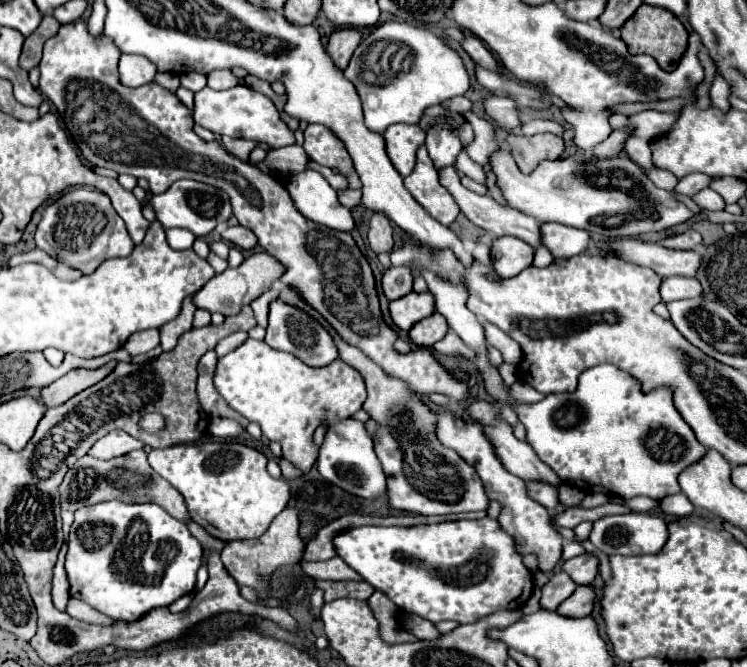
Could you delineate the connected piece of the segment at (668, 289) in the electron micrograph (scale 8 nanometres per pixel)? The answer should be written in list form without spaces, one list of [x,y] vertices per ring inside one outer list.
[[[668,277],[662,281],[660,287],[664,301],[676,301],[676,299],[694,299],[702,295],[702,285],[698,279],[688,277]]]

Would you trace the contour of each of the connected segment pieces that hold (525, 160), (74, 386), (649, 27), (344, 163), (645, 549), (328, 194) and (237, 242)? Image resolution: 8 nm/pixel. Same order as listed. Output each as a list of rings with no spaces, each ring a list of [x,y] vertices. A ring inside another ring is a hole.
[[[540,133],[540,135],[532,135],[532,137],[510,135],[508,145],[510,145],[510,151],[514,155],[518,169],[526,175],[542,159],[560,159],[560,155],[564,151],[562,137],[552,135],[552,133]]]
[[[110,361],[98,369],[72,369],[68,375],[56,379],[54,383],[46,385],[42,389],[42,399],[44,403],[48,403],[48,407],[52,405],[62,405],[68,399],[72,399],[74,395],[78,395],[80,391],[96,385],[98,381],[102,381],[106,375],[110,375],[114,371],[118,361]]]
[[[646,3],[640,5],[638,11],[620,27],[620,33],[622,33],[622,41],[626,43],[626,47],[632,55],[646,53],[646,55],[654,57],[664,71],[674,71],[682,53],[688,47],[688,31],[678,21],[678,17],[670,11],[666,11],[664,7],[654,7],[654,5],[646,5]]]
[[[308,125],[308,129],[304,131],[304,137],[306,137],[304,151],[312,161],[342,173],[350,189],[362,189],[362,183],[358,179],[358,173],[354,171],[352,159],[344,143],[332,131],[324,129],[322,125]]]
[[[628,513],[628,515],[606,515],[594,521],[590,541],[604,555],[644,555],[658,553],[668,539],[668,523],[652,513]]]
[[[304,169],[298,175],[292,175],[286,183],[286,189],[296,205],[296,209],[310,221],[326,225],[336,231],[352,231],[354,219],[350,209],[342,207],[336,191],[330,183],[316,171]]]
[[[234,225],[234,227],[226,227],[222,231],[222,239],[238,249],[252,249],[256,245],[258,239],[254,239],[254,233],[242,225]]]

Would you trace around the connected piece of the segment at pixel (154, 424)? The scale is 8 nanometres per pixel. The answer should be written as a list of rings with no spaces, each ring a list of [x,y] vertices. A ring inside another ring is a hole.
[[[156,413],[144,415],[144,419],[142,419],[140,423],[142,423],[142,429],[146,429],[146,431],[150,431],[150,433],[156,433],[156,431],[160,431],[160,429],[164,427],[162,415],[156,415]]]

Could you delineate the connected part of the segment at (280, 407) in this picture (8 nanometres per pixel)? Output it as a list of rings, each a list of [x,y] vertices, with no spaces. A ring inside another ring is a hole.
[[[246,339],[238,349],[218,359],[214,385],[218,393],[250,421],[258,421],[262,433],[270,441],[282,445],[282,455],[308,473],[318,459],[318,445],[312,435],[318,425],[328,419],[346,419],[366,399],[366,385],[362,375],[336,359],[326,367],[308,367],[290,353],[276,351],[264,341]]]

